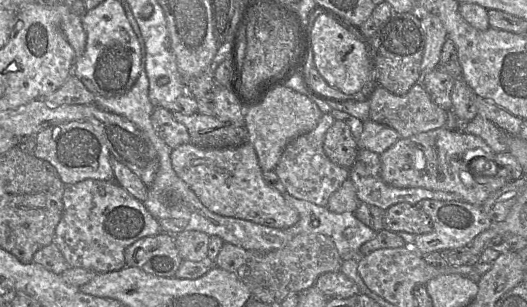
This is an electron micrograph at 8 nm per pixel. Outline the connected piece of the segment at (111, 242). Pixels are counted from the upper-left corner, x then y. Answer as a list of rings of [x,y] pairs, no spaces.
[[[86,179],[65,186],[63,214],[53,242],[71,268],[106,273],[126,266],[124,251],[128,246],[161,232],[160,224],[143,202],[131,196],[117,182]]]

